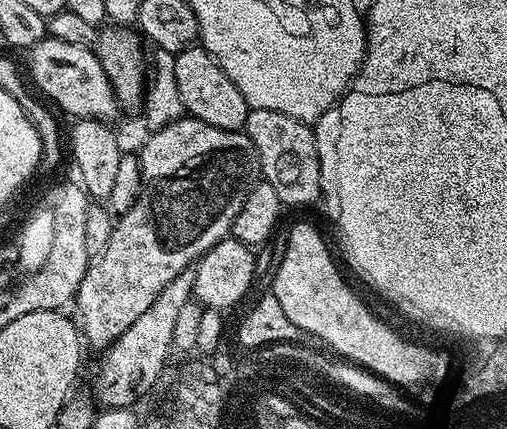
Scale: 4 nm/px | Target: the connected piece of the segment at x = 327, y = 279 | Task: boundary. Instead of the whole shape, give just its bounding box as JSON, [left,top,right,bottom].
[271,224,448,386]

